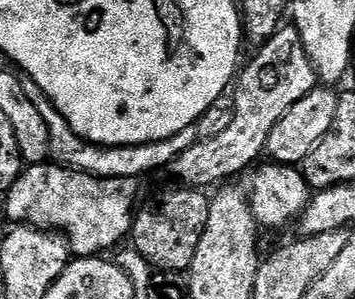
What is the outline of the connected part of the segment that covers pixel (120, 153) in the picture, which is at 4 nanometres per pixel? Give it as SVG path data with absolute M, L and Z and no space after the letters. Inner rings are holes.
M28 75L20 77L27 96L31 96L36 106L41 107L43 120L47 120L47 132L49 133L49 152L58 163L68 164L72 169L86 174L92 174L99 178L132 178L140 179L140 174L148 170L157 170L160 166L168 167L187 148L191 148L199 141L197 127L189 126L183 132L171 136L167 140L151 142L148 146L111 146L102 148L92 144L86 144L71 127L69 121L61 115L56 106L50 104L49 98L42 92L42 89L35 84L33 78ZM57 157L57 158L56 158Z

